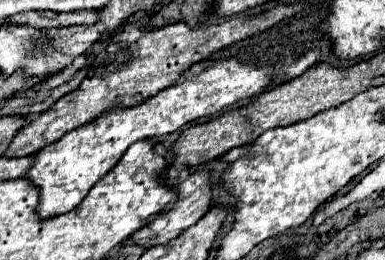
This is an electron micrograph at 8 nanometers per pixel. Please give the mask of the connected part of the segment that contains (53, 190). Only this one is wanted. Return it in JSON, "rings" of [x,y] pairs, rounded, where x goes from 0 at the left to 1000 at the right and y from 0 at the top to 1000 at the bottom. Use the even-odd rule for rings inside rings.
{"rings":[[[618,227],[566,235],[561,250],[509,288],[499,312],[436,335],[410,365],[379,381],[358,412],[281,427],[255,458],[244,458],[239,473],[171,512],[156,542],[119,558],[109,581],[94,588],[88,635],[62,673],[104,735],[104,773],[94,796],[99,835],[135,842],[208,788],[208,773],[244,719],[244,704],[265,688],[317,612],[317,596],[343,550],[374,535],[410,535],[421,519],[452,512],[483,473],[499,473],[525,450],[540,458],[571,435],[577,419],[603,412],[608,396],[675,365],[686,335],[701,319],[706,273],[712,273],[706,250],[691,258],[634,250]]]}

